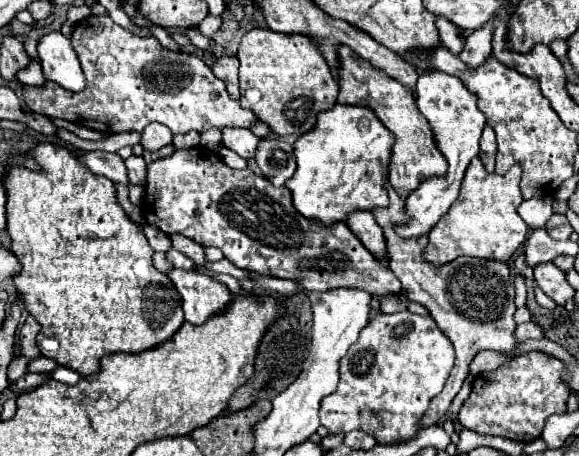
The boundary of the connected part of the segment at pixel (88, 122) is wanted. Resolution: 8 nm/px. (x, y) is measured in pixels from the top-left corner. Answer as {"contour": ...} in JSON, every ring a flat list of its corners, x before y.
{"contour":[[89,16,75,24,75,30,71,34,73,48,79,56,79,62,83,66,87,86,83,92,69,92,61,88,59,84,45,80,43,86,23,86,23,100,29,106,31,112,63,118,105,134,117,134,117,132,143,132,143,128,151,122,165,124,173,134,185,134,189,130,209,130,209,128,223,128,223,126,235,126,235,128,249,128,257,118,253,112,239,106,237,100,231,100,225,84,215,78,211,68,199,60,193,54,185,52,171,52,163,48,155,38,139,38,131,34,129,30,115,24,109,16]]}

